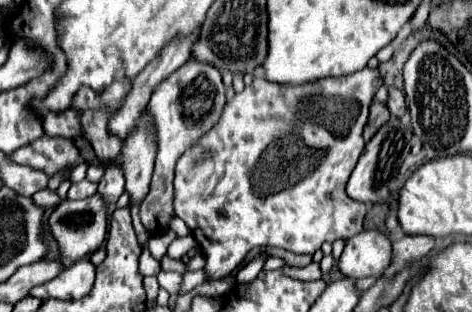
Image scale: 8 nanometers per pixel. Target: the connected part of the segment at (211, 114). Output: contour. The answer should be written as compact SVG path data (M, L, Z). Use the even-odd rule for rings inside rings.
M188 60L184 66L180 66L156 92L152 92L152 98L148 102L148 112L156 122L158 128L158 154L156 154L156 166L154 176L150 182L150 192L142 202L140 218L146 230L152 234L160 234L168 228L170 220L174 218L172 200L174 200L174 166L178 158L184 154L186 148L190 148L202 134L212 128L220 120L222 108L224 108L226 96L224 96L224 84L222 76L212 64L200 64L196 60Z

